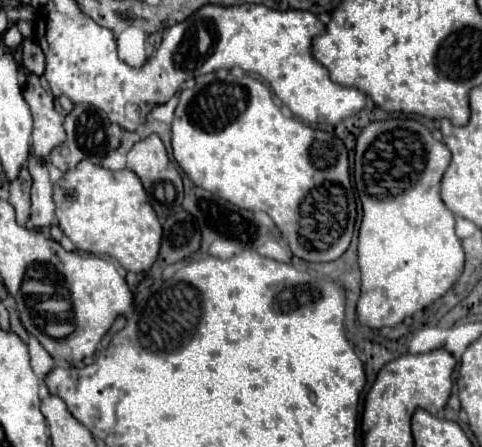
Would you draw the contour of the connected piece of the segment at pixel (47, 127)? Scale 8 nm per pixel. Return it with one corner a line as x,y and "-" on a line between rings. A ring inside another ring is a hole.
35,74
27,76
23,96
33,114
33,154
47,160
51,150
65,140
63,116
53,108
53,96
41,86

